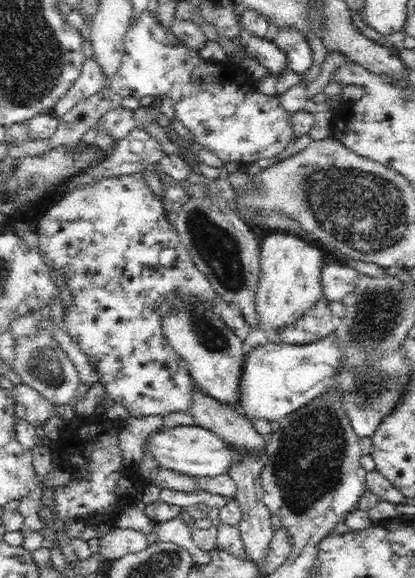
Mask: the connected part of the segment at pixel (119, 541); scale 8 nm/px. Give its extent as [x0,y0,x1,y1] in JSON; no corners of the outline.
[98,526,149,562]

